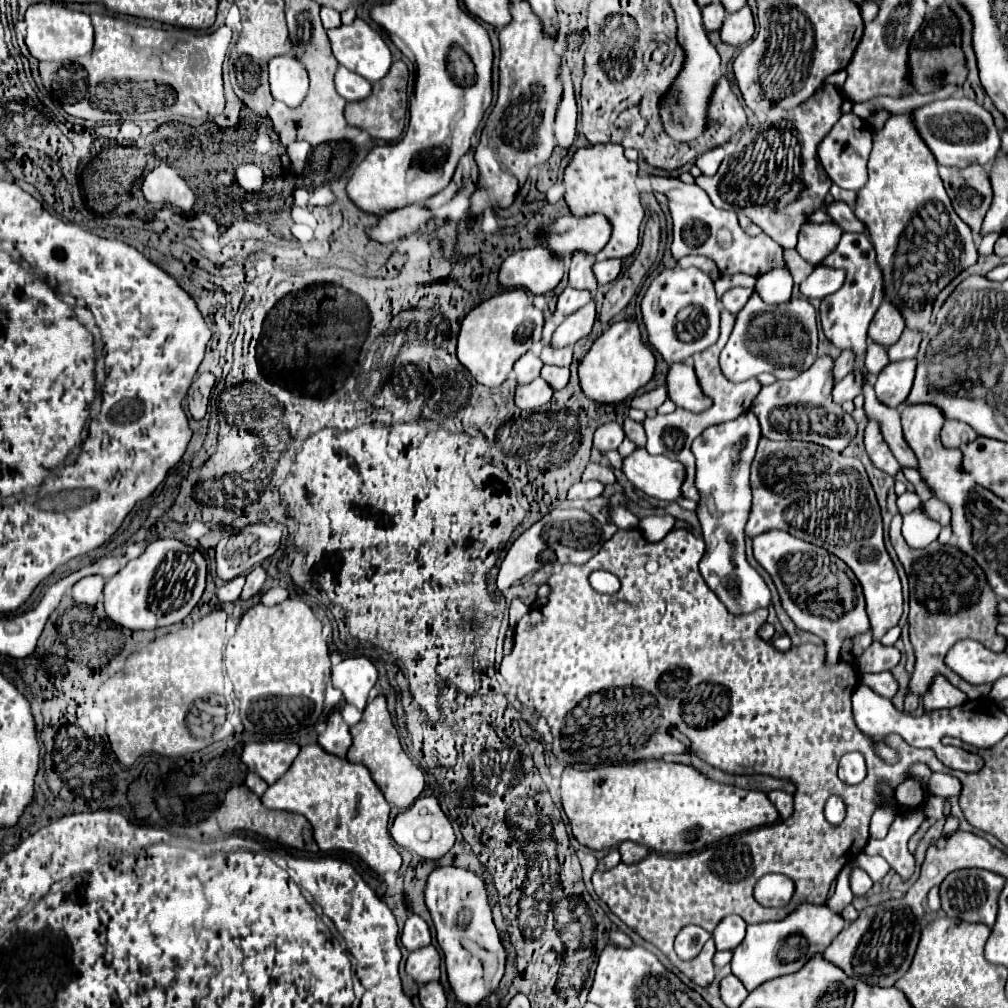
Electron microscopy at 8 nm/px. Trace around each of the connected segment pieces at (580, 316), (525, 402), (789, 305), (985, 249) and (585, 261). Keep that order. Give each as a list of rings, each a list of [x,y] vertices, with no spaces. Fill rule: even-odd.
[[[591,302],[565,318],[565,322],[553,332],[551,346],[553,348],[573,346],[577,340],[585,338],[591,332],[593,322],[595,322],[595,304]]]
[[[537,378],[529,384],[517,386],[515,392],[515,406],[521,410],[531,410],[531,408],[539,408],[543,406],[549,398],[553,396],[553,390],[549,388],[549,384],[545,384],[545,380]]]
[[[753,292],[749,302],[745,304],[745,308],[737,314],[737,322],[735,322],[735,328],[731,332],[731,338],[725,344],[725,348],[721,350],[719,366],[721,366],[721,372],[731,382],[743,382],[743,380],[755,378],[761,372],[769,372],[775,378],[795,378],[803,370],[807,370],[815,362],[815,358],[817,358],[817,320],[815,320],[815,308],[805,298],[795,298],[795,300],[791,298],[785,304],[769,306],[769,304],[765,304],[759,298],[759,294]]]
[[[991,233],[987,236],[984,236],[978,249],[979,254],[983,256],[992,254],[994,250],[994,244],[999,236],[1000,234],[997,233]]]
[[[575,252],[569,264],[569,286],[577,290],[587,290],[591,294],[597,292],[597,280],[593,276],[593,260],[581,252]]]

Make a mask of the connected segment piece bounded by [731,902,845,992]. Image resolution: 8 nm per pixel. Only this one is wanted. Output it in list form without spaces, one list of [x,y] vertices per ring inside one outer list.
[[[805,902],[797,904],[797,908],[791,914],[787,914],[783,920],[749,924],[745,940],[733,952],[733,960],[731,960],[733,974],[737,974],[737,978],[745,984],[749,992],[767,980],[773,980],[783,974],[793,974],[813,954],[825,952],[825,948],[833,942],[833,938],[841,932],[843,926],[845,920],[833,910]]]

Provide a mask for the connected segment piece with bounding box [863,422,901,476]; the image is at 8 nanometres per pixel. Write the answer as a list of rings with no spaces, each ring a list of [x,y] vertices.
[[[869,422],[867,428],[865,428],[865,436],[863,436],[863,442],[865,442],[865,450],[871,458],[871,462],[881,470],[881,472],[887,472],[891,476],[895,476],[899,472],[899,462],[897,458],[891,454],[889,446],[885,444],[881,432],[877,430],[877,424]]]

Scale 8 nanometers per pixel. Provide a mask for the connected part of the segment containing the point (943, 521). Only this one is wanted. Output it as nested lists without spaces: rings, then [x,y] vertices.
[[[931,498],[931,500],[923,502],[923,512],[925,512],[929,518],[937,520],[941,526],[947,526],[949,520],[951,520],[949,506],[947,506],[947,504],[941,504],[941,500],[933,500],[933,498]]]

